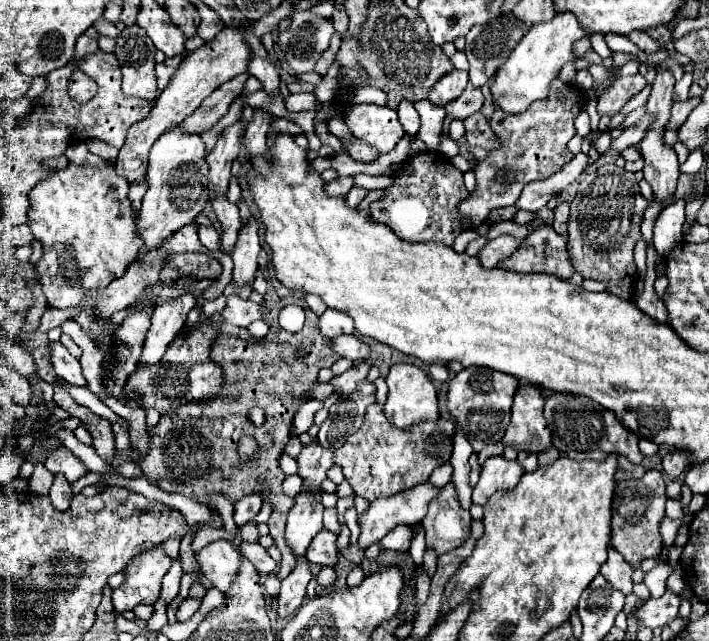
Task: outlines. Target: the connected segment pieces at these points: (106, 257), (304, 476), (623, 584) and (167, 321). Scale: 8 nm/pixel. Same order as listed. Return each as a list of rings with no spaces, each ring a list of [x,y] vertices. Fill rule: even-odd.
[[[85,142],[69,146],[65,156],[69,160],[67,168],[49,174],[29,192],[27,224],[35,238],[43,244],[43,256],[33,270],[43,284],[43,292],[51,308],[77,306],[81,300],[85,300],[85,294],[93,290],[77,322],[83,332],[95,340],[105,328],[111,328],[111,318],[93,318],[89,308],[95,304],[97,294],[103,288],[125,274],[127,264],[135,260],[143,240],[137,236],[137,212],[131,208],[127,198],[129,182],[117,176],[113,164],[91,154]],[[73,272],[79,278],[65,278],[65,274]],[[87,272],[89,276],[85,276]]]
[[[319,442],[309,444],[297,456],[299,476],[303,480],[301,490],[319,490],[321,482],[327,478],[325,472],[333,466],[333,452],[319,446]]]
[[[609,548],[609,560],[601,566],[601,576],[607,578],[623,594],[629,594],[633,588],[631,574],[633,574],[633,568],[625,562],[625,558],[617,550]]]
[[[183,294],[177,300],[165,302],[155,308],[151,318],[151,328],[147,332],[147,340],[143,346],[143,354],[139,358],[139,366],[159,364],[167,346],[175,340],[183,322],[187,320],[189,310],[195,306],[193,294]]]

